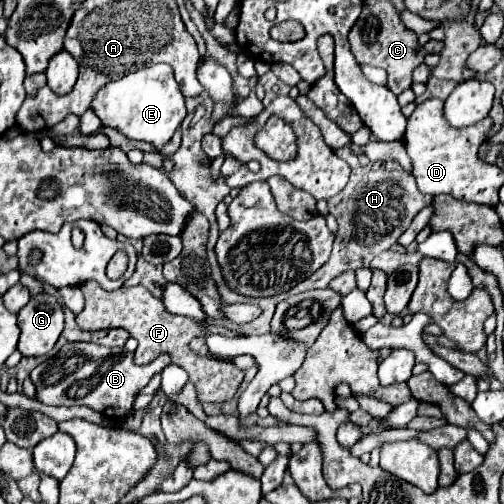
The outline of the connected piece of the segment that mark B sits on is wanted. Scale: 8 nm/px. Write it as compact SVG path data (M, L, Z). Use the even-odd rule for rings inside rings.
M68 342L60 348L60 352L52 358L48 358L46 362L42 362L40 366L36 366L30 374L34 386L36 386L36 400L42 404L50 404L50 406L88 406L96 412L102 412L104 416L114 414L114 410L120 414L126 414L132 408L134 396L150 382L150 378L158 372L162 372L164 366L168 366L170 358L168 356L160 356L158 360L154 360L150 366L136 366L132 362L132 352L128 352L126 348L106 348L106 346L98 346L92 342Z

